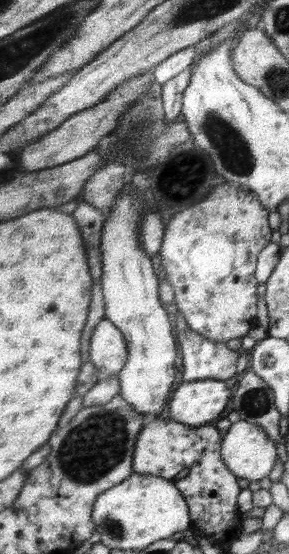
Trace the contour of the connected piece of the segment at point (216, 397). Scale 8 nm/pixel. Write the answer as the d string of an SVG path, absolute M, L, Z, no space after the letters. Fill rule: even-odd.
M199 379L182 382L170 401L171 419L191 426L203 426L219 419L227 407L231 391L223 381Z

